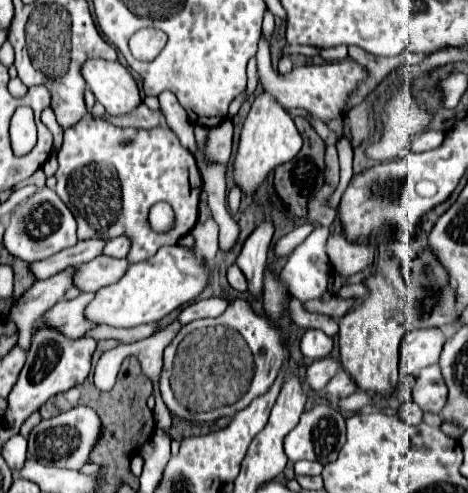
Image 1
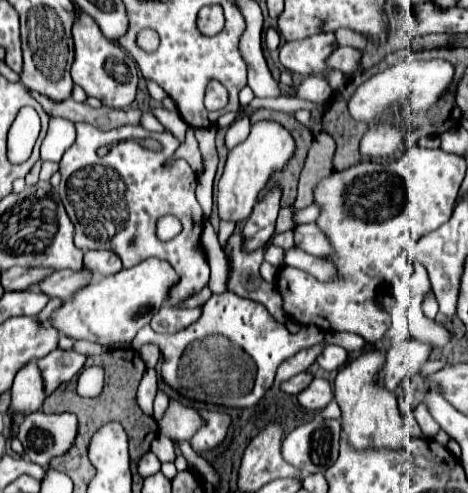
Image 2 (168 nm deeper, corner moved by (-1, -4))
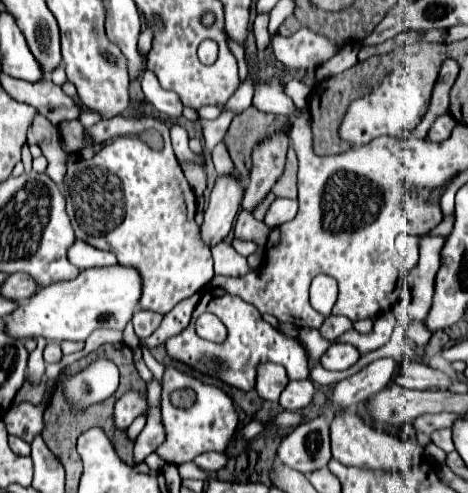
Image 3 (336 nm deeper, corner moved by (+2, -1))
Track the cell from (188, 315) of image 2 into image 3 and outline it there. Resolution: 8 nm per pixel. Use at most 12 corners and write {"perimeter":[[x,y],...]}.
{"perimeter":[[153,311],[133,313],[133,327],[139,339],[147,339],[163,321]]}

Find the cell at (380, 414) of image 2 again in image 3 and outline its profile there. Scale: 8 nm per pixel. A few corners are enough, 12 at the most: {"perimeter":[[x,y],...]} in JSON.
{"perimeter":[[355,413],[331,423],[333,459],[409,473],[423,447]]}

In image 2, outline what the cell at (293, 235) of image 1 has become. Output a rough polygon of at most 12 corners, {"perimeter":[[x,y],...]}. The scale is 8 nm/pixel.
{"perimeter":[[268,244],[264,260],[274,268],[284,266],[284,250]]}

